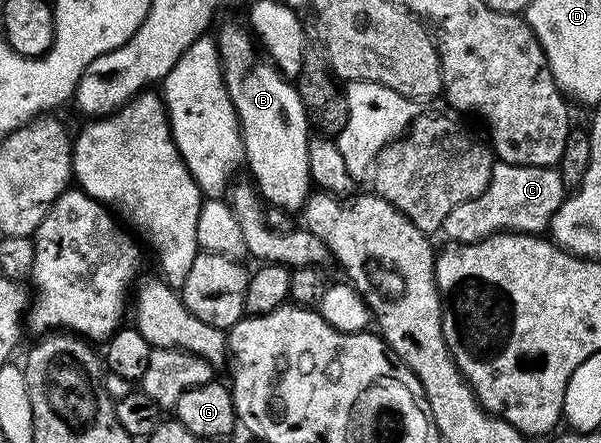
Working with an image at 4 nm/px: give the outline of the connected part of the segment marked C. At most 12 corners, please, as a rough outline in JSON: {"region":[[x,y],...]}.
{"region":[[498,161],[441,227],[463,245],[542,235],[568,191],[554,167]]}

